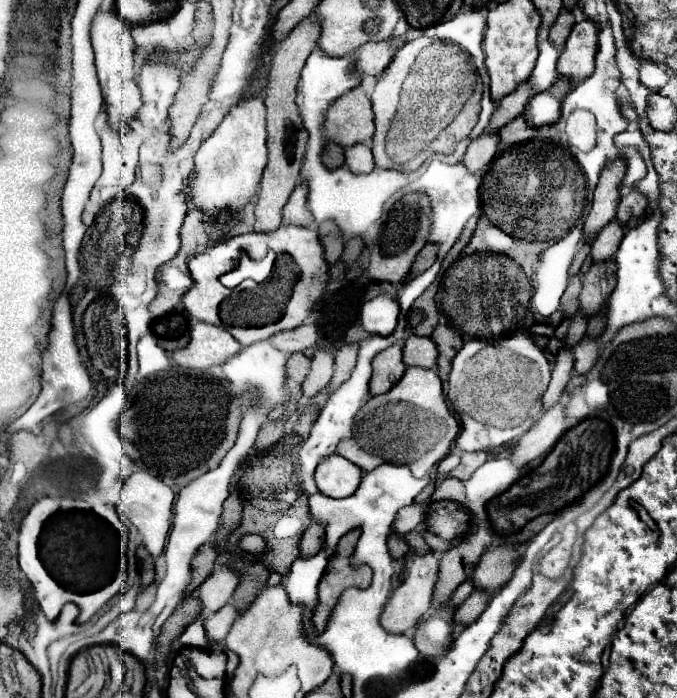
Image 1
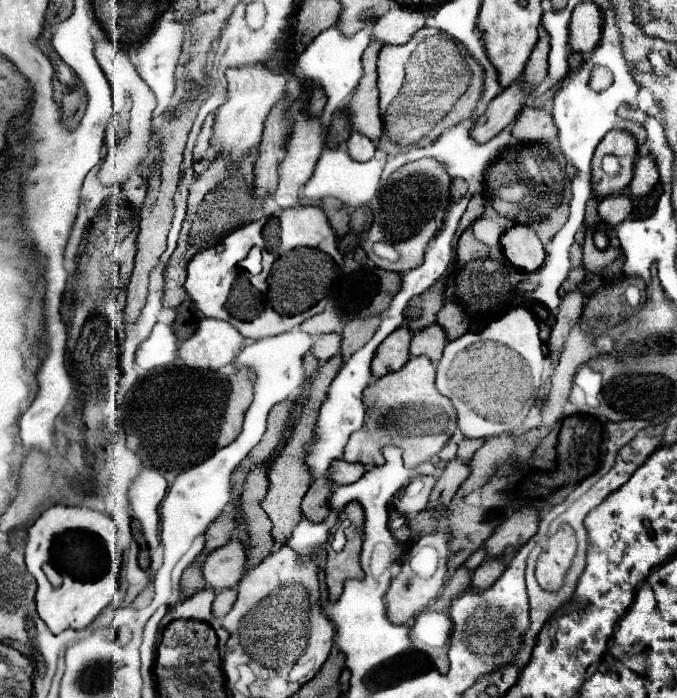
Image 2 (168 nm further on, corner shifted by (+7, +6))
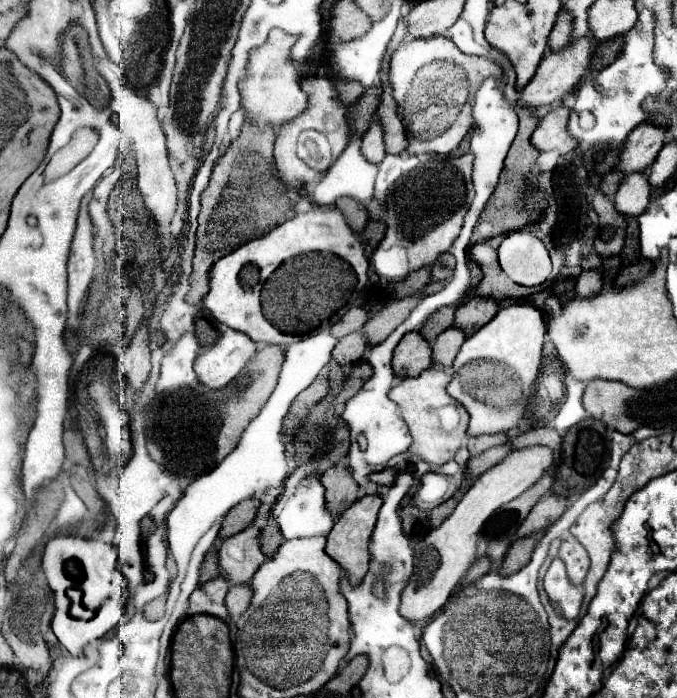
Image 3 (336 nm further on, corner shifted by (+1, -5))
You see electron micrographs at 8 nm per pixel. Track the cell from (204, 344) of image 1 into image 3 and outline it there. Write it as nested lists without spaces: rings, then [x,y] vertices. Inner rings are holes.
[[[227,329],[195,359],[195,373],[203,385],[221,389],[239,375],[253,353],[255,343],[247,335],[235,329]]]

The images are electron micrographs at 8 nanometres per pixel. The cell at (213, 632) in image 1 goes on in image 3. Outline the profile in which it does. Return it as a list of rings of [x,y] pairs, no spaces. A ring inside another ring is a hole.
[[[231,585],[225,597],[225,607],[231,615],[231,619],[237,619],[251,601],[251,587],[249,585]]]

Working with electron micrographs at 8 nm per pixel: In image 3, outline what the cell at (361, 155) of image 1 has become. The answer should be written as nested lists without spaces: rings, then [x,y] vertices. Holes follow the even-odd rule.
[[[373,119],[369,131],[363,135],[361,141],[361,153],[369,163],[381,163],[385,159],[385,147],[383,147],[383,131],[377,119]]]

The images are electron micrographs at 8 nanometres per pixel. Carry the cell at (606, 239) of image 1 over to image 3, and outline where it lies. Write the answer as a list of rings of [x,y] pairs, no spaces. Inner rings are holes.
[[[635,173],[625,177],[617,195],[615,195],[615,209],[625,217],[641,215],[649,205],[651,187],[647,183],[645,173]]]

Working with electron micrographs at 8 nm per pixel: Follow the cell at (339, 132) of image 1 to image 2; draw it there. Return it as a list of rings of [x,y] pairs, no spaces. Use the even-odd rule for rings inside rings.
[[[371,40],[367,50],[363,52],[363,78],[357,86],[357,92],[353,94],[353,100],[349,100],[347,110],[349,118],[353,122],[353,128],[377,142],[383,134],[383,120],[379,116],[379,92],[377,92],[377,72],[375,62],[381,50],[381,42]]]

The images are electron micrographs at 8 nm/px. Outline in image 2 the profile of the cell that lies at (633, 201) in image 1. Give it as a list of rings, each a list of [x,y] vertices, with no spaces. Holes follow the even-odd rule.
[[[643,156],[637,160],[635,164],[635,174],[633,174],[633,180],[629,184],[629,192],[631,196],[643,196],[647,194],[659,180],[659,170],[657,170],[657,164],[651,156]]]

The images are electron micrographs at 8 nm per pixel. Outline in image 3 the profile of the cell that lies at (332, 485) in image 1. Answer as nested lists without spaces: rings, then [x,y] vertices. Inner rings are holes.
[[[383,469],[379,473],[371,473],[369,481],[375,485],[387,485],[389,487],[393,483],[393,477],[395,477],[395,469]]]

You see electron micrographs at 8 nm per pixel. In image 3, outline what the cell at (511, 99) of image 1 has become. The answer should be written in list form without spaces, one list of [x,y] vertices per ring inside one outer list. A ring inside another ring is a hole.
[[[559,11],[555,27],[549,35],[549,49],[551,51],[561,51],[563,47],[567,47],[569,37],[571,37],[571,29],[573,29],[571,27],[571,15],[565,13],[565,11]]]

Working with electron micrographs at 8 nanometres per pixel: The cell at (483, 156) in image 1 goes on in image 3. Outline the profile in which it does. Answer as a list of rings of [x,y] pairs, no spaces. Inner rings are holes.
[[[587,37],[579,39],[575,45],[567,45],[563,51],[559,53],[545,53],[545,59],[539,63],[533,79],[527,83],[527,87],[521,91],[519,97],[519,105],[521,107],[543,107],[543,105],[553,105],[557,101],[561,101],[567,93],[573,91],[573,87],[579,83],[581,77],[585,77],[589,73],[589,61],[591,61],[591,41]]]

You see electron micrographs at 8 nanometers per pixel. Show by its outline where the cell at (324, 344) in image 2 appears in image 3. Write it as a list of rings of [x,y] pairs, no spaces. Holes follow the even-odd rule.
[[[357,331],[357,333],[351,333],[343,339],[337,341],[331,357],[343,367],[343,369],[349,369],[351,365],[355,365],[357,361],[361,361],[363,353],[367,349],[367,343],[363,339],[363,335]]]

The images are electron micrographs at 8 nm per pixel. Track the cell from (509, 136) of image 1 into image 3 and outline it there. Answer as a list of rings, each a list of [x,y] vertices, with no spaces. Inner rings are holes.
[[[557,107],[539,121],[537,129],[531,135],[531,145],[537,151],[557,151],[561,155],[569,153],[575,149],[575,139],[567,135],[567,119],[569,119],[569,109],[567,107]]]

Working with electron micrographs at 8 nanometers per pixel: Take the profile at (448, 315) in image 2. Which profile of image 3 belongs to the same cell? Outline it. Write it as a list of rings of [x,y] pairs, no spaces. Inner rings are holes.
[[[471,297],[469,301],[461,303],[455,311],[455,321],[453,327],[461,329],[465,333],[465,337],[477,333],[483,325],[487,325],[487,321],[499,311],[499,303],[491,301],[491,299],[479,299],[479,297]]]

